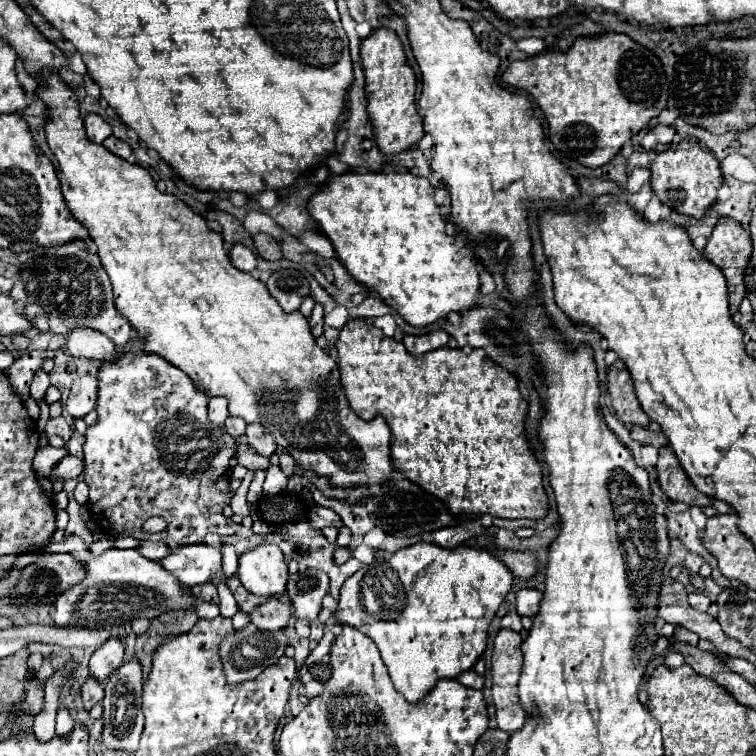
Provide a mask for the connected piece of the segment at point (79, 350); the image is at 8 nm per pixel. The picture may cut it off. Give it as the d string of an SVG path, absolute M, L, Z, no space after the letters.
M73 330L71 334L67 334L67 350L75 358L99 362L115 362L121 356L117 346L109 338L95 330Z

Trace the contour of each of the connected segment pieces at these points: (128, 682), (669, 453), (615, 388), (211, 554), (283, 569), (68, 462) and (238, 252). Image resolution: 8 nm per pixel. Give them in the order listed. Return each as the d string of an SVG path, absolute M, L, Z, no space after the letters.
M131 658L123 666L119 666L113 676L105 682L105 698L103 698L103 742L111 750L127 750L129 754L137 752L137 744L143 732L143 712L141 712L141 696L143 696L143 676L141 664L137 658Z
M665 446L659 450L659 460L657 460L657 480L661 490L669 496L671 502L683 502L687 506L709 506L713 500L707 498L705 494L701 494L691 480L687 478L687 474L683 472L675 452Z
M615 360L609 366L607 390L609 390L609 396L611 396L611 406L619 414L623 424L627 424L627 426L633 426L633 424L649 426L651 420L643 412L643 408L641 408L641 404L635 396L631 376L629 376L629 372L627 372L627 368L621 360Z
M193 544L189 548L177 548L161 566L179 578L185 586L209 582L209 578L221 570L221 550L207 544Z
M273 544L257 546L239 558L241 584L257 596L283 596L287 590L287 562Z
M65 456L55 468L53 468L53 476L51 476L51 482L55 486L55 492L61 490L63 482L69 480L69 478L79 478L85 470L85 462L77 456Z
M235 244L231 248L231 252L229 252L229 258L231 258L233 266L237 270L243 270L243 272L251 272L257 266L255 254L247 246L243 246L243 244Z

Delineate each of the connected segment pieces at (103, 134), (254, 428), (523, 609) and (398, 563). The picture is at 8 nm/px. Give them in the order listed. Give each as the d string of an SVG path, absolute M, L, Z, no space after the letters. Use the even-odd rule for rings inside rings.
M97 114L85 116L85 130L87 130L87 138L95 144L101 144L105 138L111 136L111 126Z
M247 424L245 434L249 438L249 446L253 446L259 454L271 456L277 450L277 444L275 444L273 436L261 424Z
M521 588L517 592L517 612L521 616L531 616L533 618L539 612L541 598L543 598L543 592L539 592L535 588Z
M417 542L401 548L387 560L363 566L359 572L347 578L341 586L335 614L339 624L365 632L377 644L395 690L401 692L407 702L417 704L417 700L423 700L441 678L457 678L461 672L473 668L473 664L485 652L487 628L513 584L515 578L511 570L487 550L465 546L447 550L437 544Z

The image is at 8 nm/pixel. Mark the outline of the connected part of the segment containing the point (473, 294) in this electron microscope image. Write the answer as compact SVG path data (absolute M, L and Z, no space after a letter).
M347 172L341 176L331 176L327 186L311 198L309 214L317 220L319 230L333 242L337 256L349 274L369 290L375 290L383 302L395 308L411 326L423 328L447 318L451 312L461 314L477 306L481 288L477 264L471 256L463 256L455 236L447 234L447 222L441 216L441 210L435 202L435 190L427 178L419 178L411 172Z

